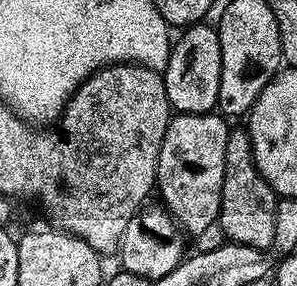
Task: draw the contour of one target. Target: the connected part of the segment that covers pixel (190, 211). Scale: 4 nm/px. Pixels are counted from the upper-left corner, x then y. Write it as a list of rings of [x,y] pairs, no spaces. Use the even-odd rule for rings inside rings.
[[[177,113],[170,116],[169,126],[163,135],[163,147],[159,147],[159,163],[157,164],[156,192],[161,192],[165,205],[174,222],[186,234],[205,233],[214,228],[221,216],[221,192],[223,191],[223,167],[227,155],[227,139],[231,125],[224,116],[211,113]]]

